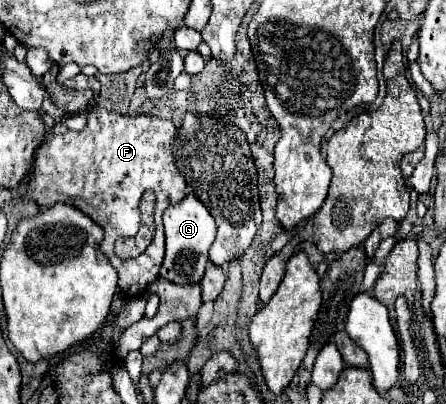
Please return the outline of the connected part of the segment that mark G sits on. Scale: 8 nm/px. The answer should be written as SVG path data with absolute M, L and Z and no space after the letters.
M190 192L178 204L172 204L164 216L164 232L166 232L166 254L160 268L160 278L178 284L190 286L200 284L204 278L204 270L208 264L208 250L216 238L216 224L204 204Z

